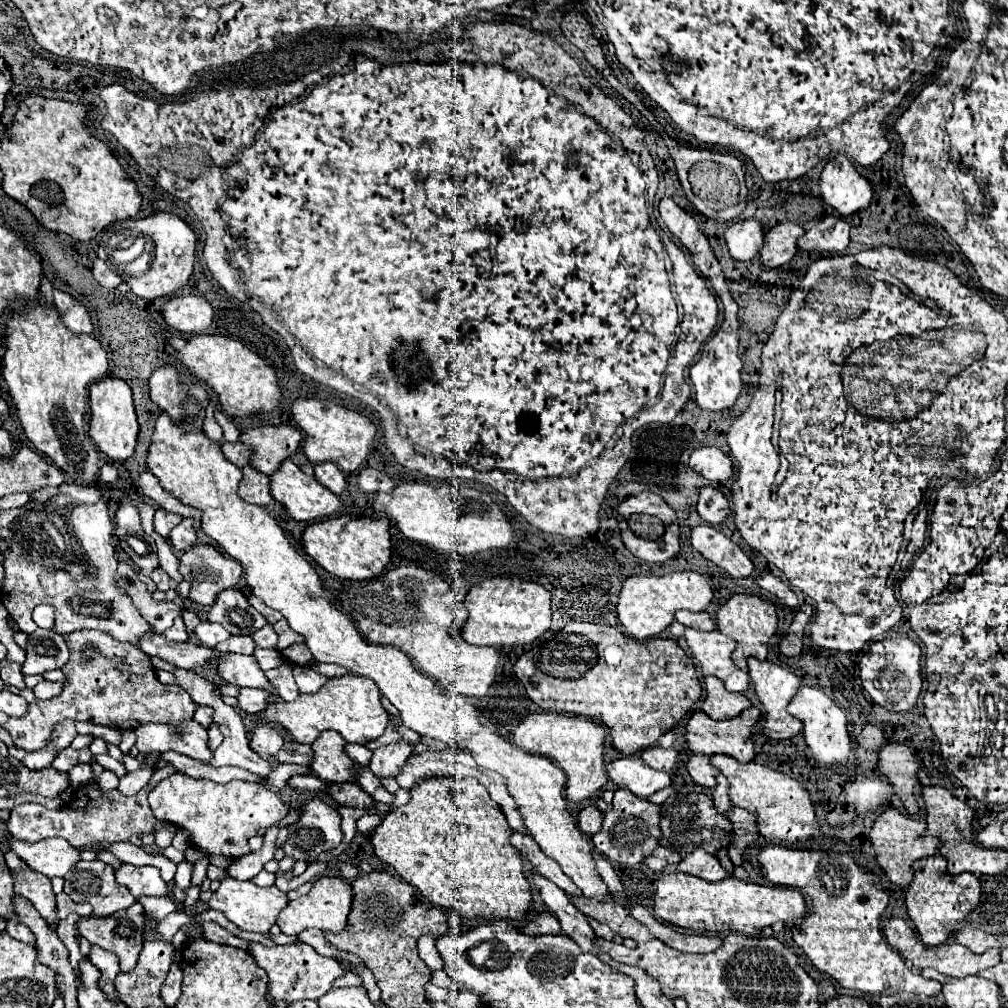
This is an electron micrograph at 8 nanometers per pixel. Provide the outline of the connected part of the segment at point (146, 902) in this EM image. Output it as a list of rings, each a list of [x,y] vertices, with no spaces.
[[[139,897],[137,901],[145,907],[145,911],[149,915],[153,915],[157,919],[163,919],[165,915],[175,911],[175,905],[173,905],[173,901],[169,897]]]

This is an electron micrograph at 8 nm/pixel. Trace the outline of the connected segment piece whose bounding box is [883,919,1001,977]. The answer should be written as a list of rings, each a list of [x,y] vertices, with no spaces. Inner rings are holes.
[[[889,919],[883,927],[883,935],[887,939],[887,943],[913,967],[913,969],[925,969],[925,967],[933,967],[943,975],[951,975],[951,977],[967,977],[967,975],[977,975],[983,969],[995,967],[1001,957],[999,957],[999,949],[987,949],[983,955],[975,955],[971,951],[967,951],[967,947],[959,945],[959,943],[943,943],[937,947],[929,947],[925,943],[921,943],[919,935],[915,935],[915,931],[911,929],[911,925],[903,919]]]

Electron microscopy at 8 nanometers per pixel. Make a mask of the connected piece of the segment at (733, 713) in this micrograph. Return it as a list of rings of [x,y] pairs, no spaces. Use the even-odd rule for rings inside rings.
[[[711,675],[705,677],[705,691],[707,695],[701,709],[711,719],[733,719],[751,707],[751,701],[743,693],[729,693],[723,683]]]

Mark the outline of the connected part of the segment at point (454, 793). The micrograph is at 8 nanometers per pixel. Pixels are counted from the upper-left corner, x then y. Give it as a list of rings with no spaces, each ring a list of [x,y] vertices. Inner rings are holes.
[[[429,777],[419,779],[409,789],[409,803],[393,809],[381,825],[371,833],[375,855],[395,867],[399,877],[419,889],[419,893],[437,907],[455,909],[459,915],[473,919],[483,917],[487,921],[511,919],[521,921],[531,905],[531,887],[523,877],[523,863],[519,851],[509,843],[511,827],[501,807],[489,797],[487,789],[471,777]]]

